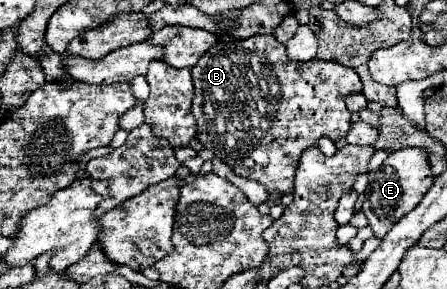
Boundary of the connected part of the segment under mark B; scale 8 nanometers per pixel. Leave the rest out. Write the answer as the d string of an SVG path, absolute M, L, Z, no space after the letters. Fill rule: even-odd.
M255 35L245 41L213 45L199 63L191 69L195 83L193 115L197 119L197 139L203 145L213 145L219 159L243 161L237 167L237 175L261 183L267 193L293 193L293 177L299 165L303 149L317 145L327 135L333 141L347 135L351 125L351 113L345 107L349 93L361 91L361 79L351 67L343 67L335 61L291 61L285 53L285 45L273 35Z

